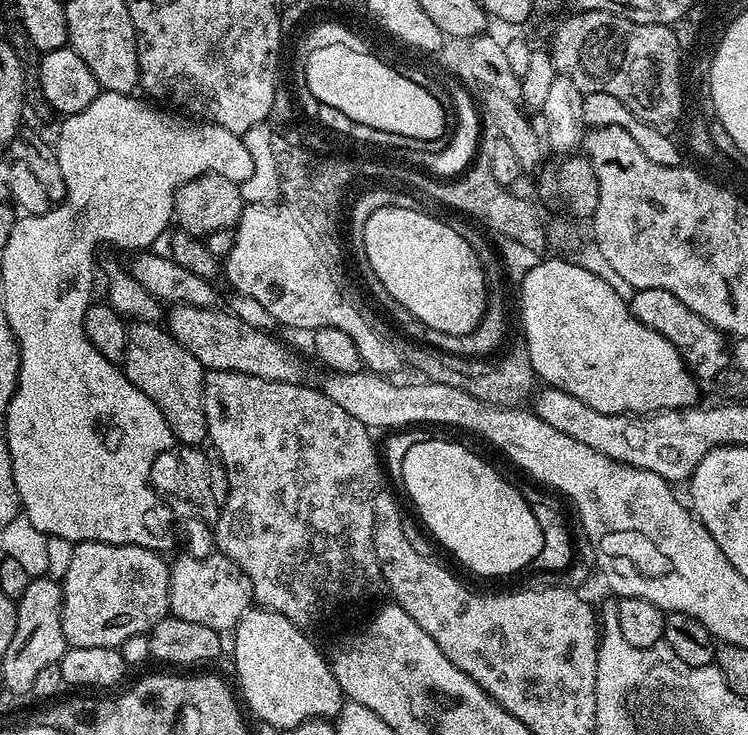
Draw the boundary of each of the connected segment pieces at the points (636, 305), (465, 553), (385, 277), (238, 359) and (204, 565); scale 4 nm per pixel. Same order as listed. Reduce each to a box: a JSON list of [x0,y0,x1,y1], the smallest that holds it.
[[630,288,730,382],[402,438,542,576],[364,208,487,334],[166,303,305,384],[168,554,253,634]]

